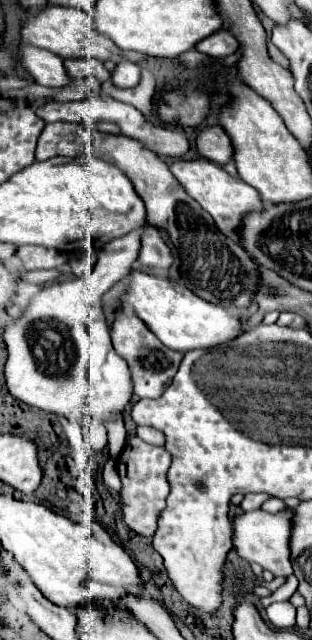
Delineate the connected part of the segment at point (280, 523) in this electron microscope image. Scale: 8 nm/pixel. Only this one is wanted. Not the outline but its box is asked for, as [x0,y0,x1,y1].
[232,511,292,577]

